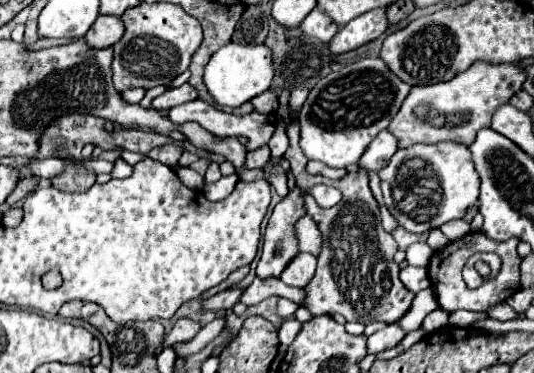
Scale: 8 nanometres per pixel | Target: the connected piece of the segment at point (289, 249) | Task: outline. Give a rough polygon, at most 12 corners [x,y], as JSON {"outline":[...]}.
{"outline":[[294,188],[276,204],[256,276],[280,276],[298,254],[294,224],[304,202]]}

